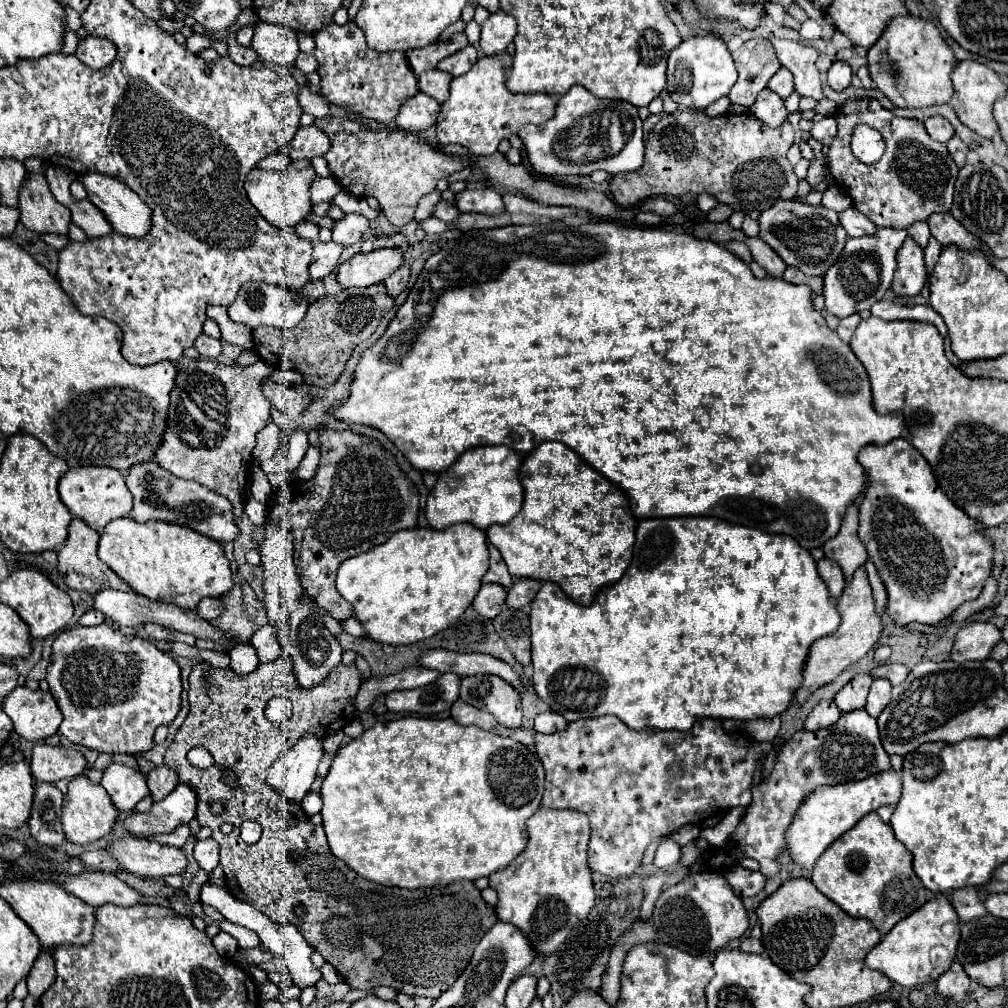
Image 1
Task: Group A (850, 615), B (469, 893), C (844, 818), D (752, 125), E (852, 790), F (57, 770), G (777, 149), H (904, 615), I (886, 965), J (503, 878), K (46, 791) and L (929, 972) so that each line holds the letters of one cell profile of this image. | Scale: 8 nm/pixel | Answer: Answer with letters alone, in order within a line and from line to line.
A
B
C E
D G
F
H
I L
J
K

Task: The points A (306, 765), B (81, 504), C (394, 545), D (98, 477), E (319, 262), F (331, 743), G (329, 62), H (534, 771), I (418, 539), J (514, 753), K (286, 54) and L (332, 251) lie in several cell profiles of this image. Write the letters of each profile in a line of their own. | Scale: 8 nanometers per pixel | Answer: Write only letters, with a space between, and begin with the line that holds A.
A
B D
C I
E L
F
G
H J
K

